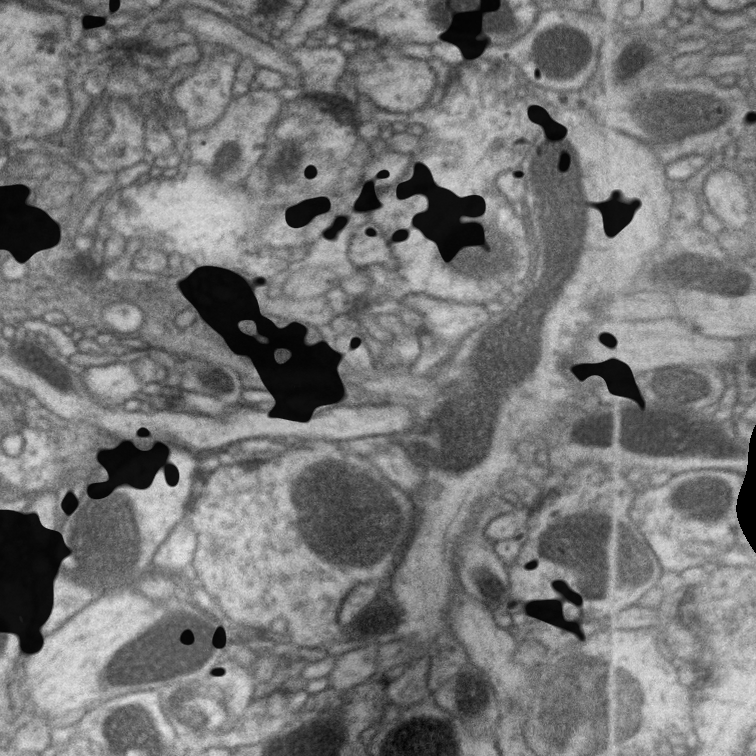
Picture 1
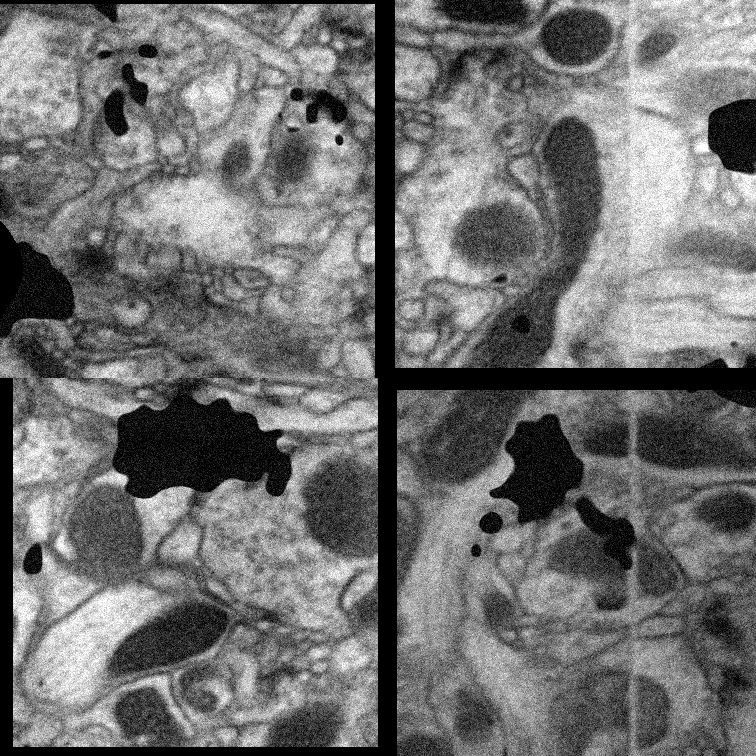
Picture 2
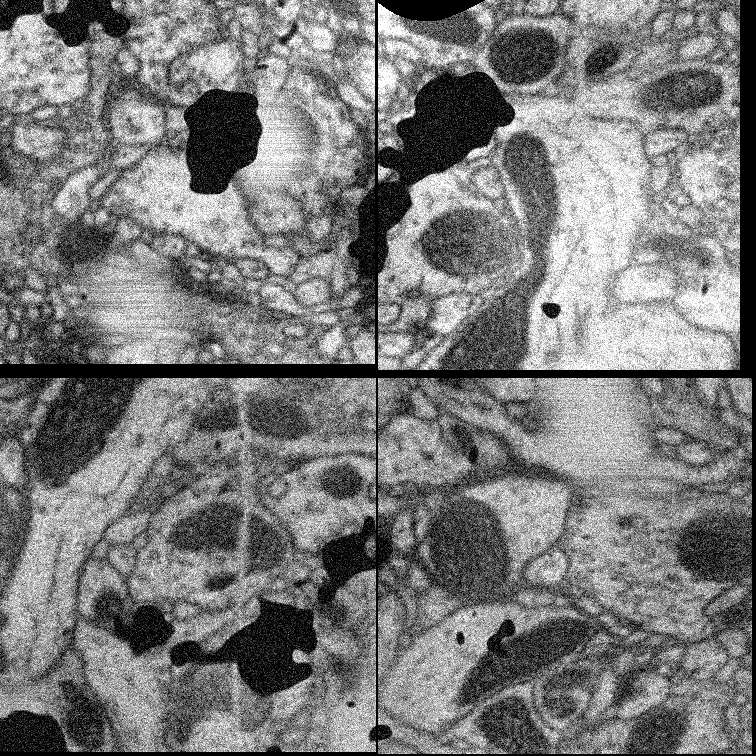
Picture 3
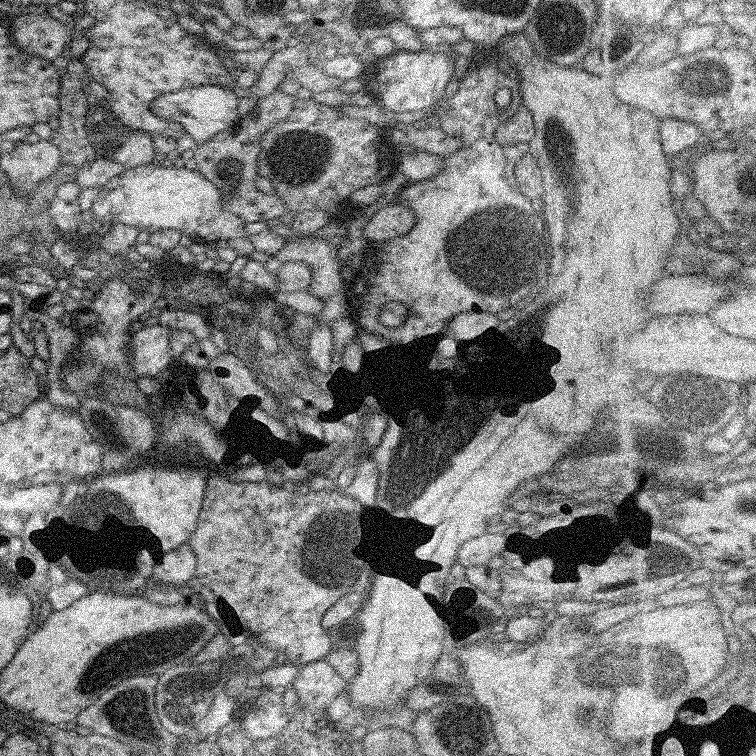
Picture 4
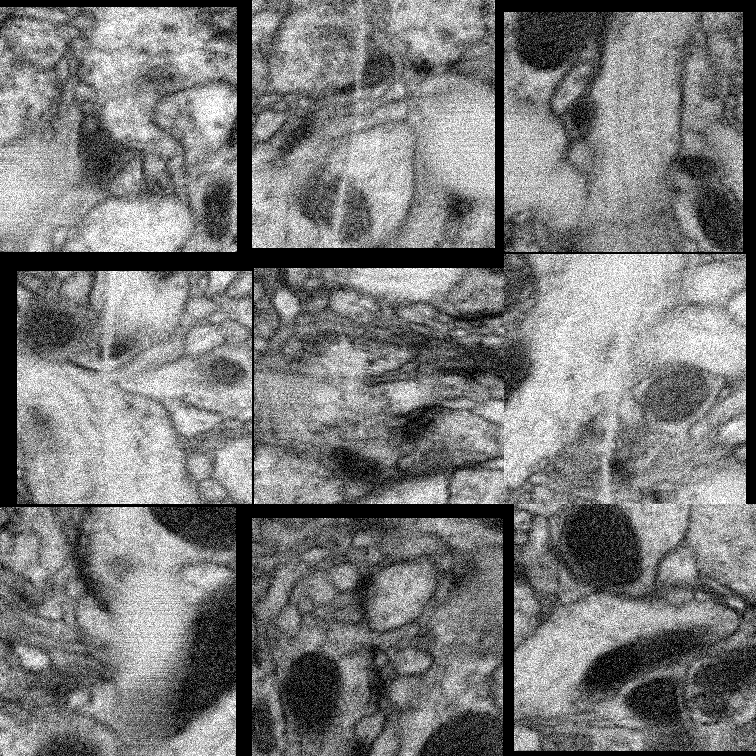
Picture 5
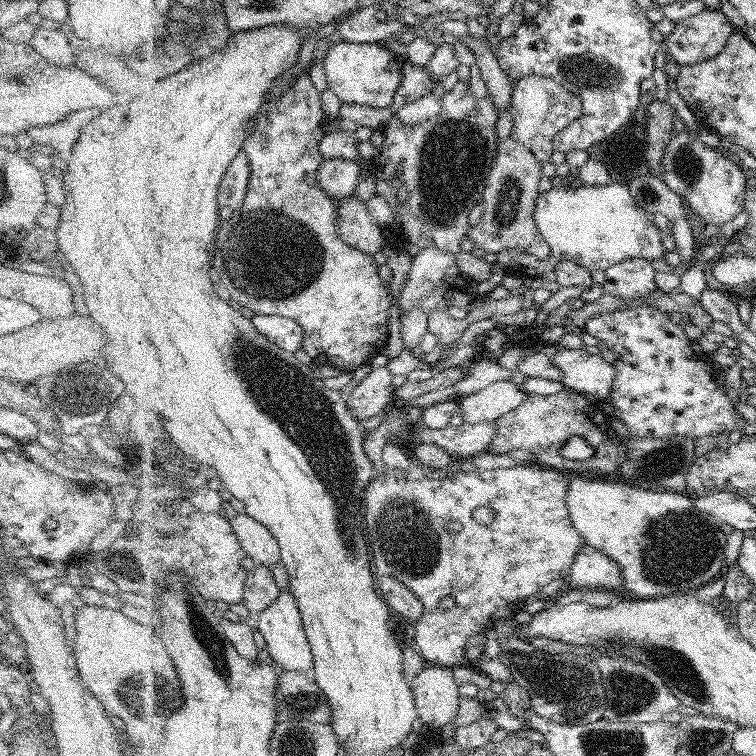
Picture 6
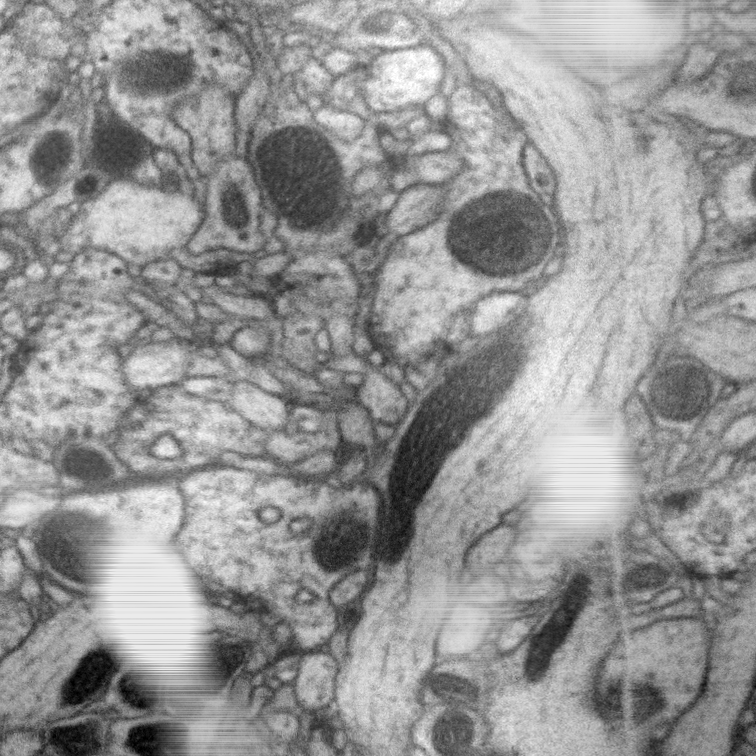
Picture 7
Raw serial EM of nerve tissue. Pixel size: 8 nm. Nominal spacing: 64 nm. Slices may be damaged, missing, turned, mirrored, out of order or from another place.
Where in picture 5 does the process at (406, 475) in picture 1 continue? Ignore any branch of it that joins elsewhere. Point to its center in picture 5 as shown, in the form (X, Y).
(104, 694)

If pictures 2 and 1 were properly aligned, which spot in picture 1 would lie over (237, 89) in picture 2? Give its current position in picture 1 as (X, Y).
(232, 91)

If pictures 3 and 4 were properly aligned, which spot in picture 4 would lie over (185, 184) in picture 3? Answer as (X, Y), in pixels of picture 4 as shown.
(175, 189)

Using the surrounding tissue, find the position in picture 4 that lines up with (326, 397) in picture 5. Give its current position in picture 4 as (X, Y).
(96, 350)

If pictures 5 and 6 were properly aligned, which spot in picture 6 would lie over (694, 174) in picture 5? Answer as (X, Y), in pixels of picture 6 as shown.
(312, 709)

